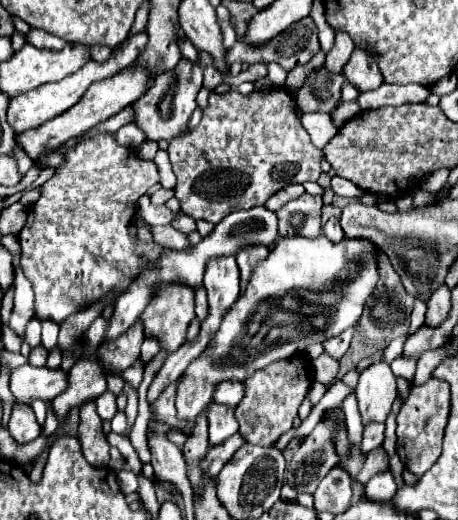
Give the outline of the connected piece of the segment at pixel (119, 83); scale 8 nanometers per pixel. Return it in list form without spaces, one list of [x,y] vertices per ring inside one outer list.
[[[128,67],[128,69],[116,73],[116,75],[110,77],[110,79],[98,81],[98,83],[94,83],[94,85],[86,91],[84,99],[80,99],[80,103],[76,103],[76,107],[72,107],[72,111],[66,111],[64,115],[58,115],[56,119],[50,119],[48,123],[44,123],[44,127],[36,127],[36,129],[32,129],[32,131],[24,131],[24,135],[18,135],[18,137],[16,137],[16,143],[24,149],[24,153],[26,153],[32,161],[36,161],[38,157],[46,155],[48,151],[54,151],[54,149],[62,147],[68,139],[74,139],[74,137],[84,135],[88,129],[96,127],[98,123],[102,123],[102,121],[110,119],[112,115],[120,113],[124,107],[132,105],[132,103],[146,91],[148,77],[150,77],[148,69],[144,69],[144,67],[132,69],[132,67]]]

